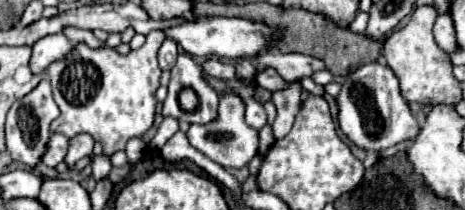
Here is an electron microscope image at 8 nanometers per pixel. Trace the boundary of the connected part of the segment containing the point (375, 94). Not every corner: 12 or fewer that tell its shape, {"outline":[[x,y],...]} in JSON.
{"outline":[[382,62],[342,84],[340,130],[386,150],[420,130]]}

